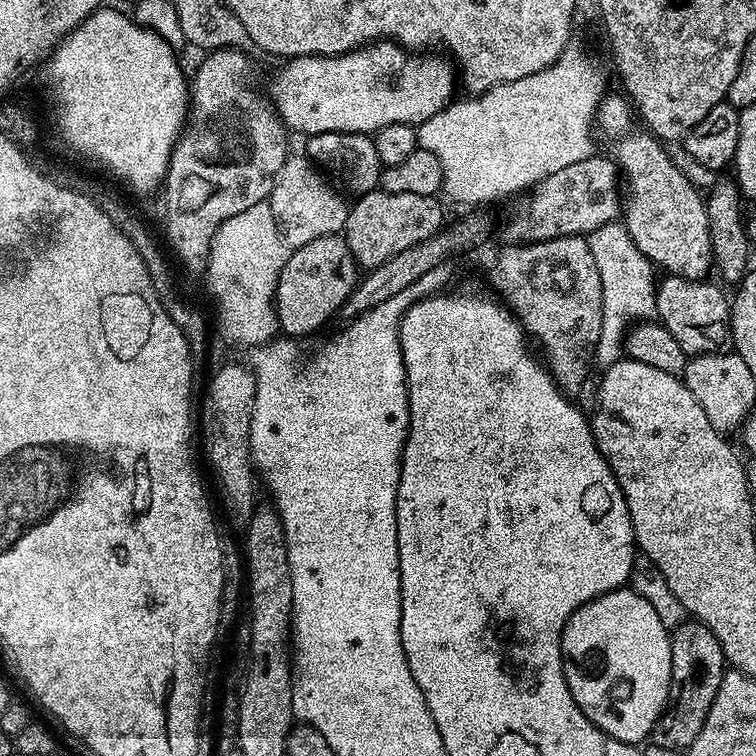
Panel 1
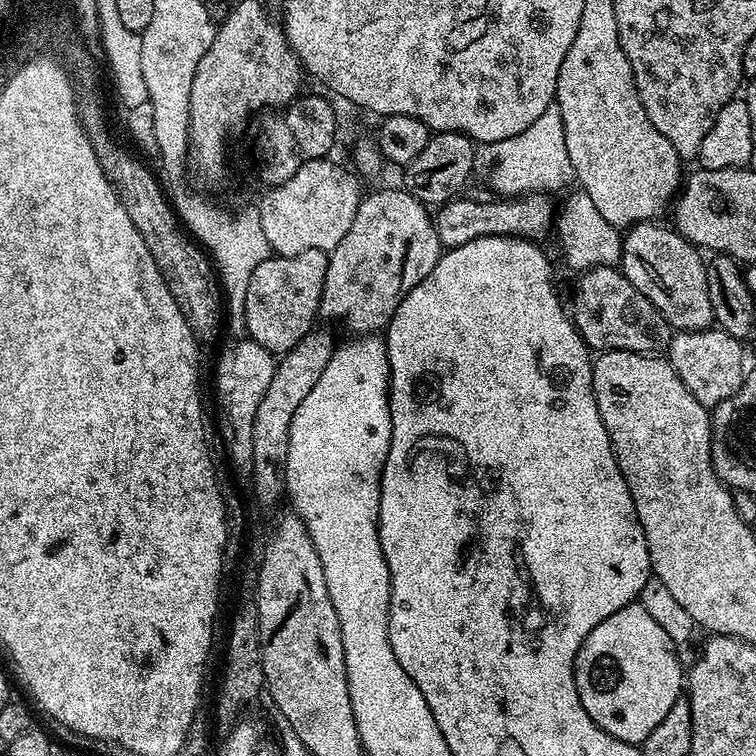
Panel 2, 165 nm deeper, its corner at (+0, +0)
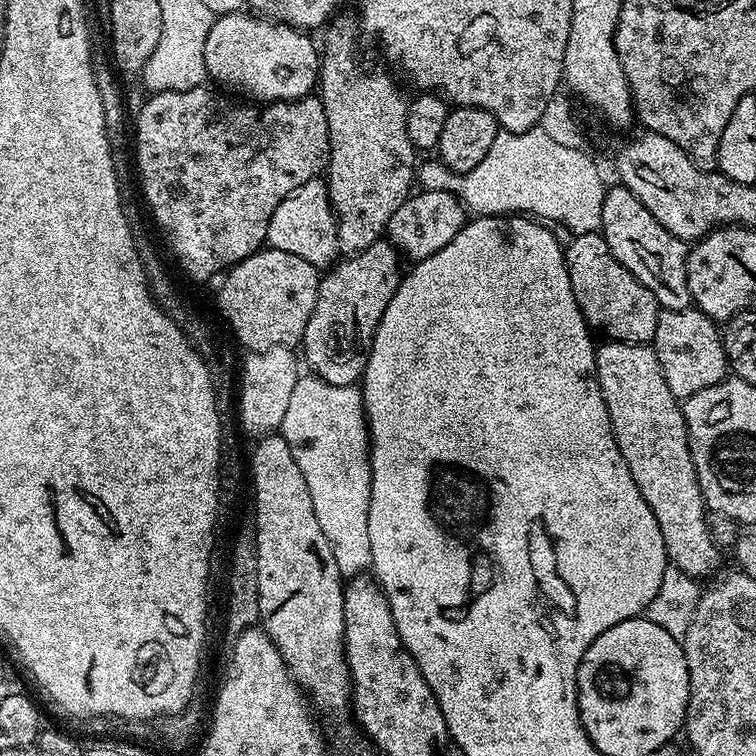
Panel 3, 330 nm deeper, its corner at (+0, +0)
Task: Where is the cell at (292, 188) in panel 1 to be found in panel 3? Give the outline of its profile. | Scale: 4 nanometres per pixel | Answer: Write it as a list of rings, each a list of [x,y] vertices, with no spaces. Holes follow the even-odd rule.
[[[320,178],[304,183],[278,204],[267,227],[269,247],[297,254],[316,268],[326,270],[337,261],[340,243],[337,236],[336,213],[329,200],[327,183]]]

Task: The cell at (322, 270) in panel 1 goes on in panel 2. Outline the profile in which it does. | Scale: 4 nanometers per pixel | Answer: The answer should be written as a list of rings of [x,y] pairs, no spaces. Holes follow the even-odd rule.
[[[312,249],[293,257],[269,255],[262,266],[254,270],[250,287],[246,289],[244,326],[247,335],[258,342],[258,346],[266,346],[273,354],[283,354],[298,346],[307,332],[313,331],[320,311],[327,265],[328,253]]]

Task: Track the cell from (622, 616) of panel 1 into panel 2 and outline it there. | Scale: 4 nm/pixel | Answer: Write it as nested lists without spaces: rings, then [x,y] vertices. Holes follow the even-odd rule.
[[[633,602],[622,606],[610,618],[598,622],[594,630],[582,642],[582,646],[576,652],[576,689],[578,698],[590,714],[590,718],[599,728],[606,730],[614,738],[618,738],[627,744],[641,745],[654,729],[658,722],[666,718],[670,706],[674,706],[676,700],[681,699],[682,689],[686,684],[686,672],[680,669],[680,656],[677,645],[672,643],[670,634],[650,618],[650,614],[639,602]]]

